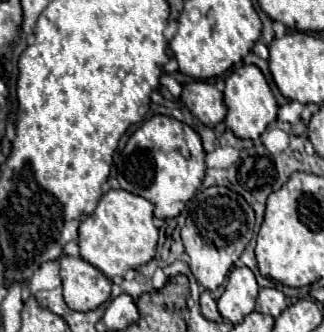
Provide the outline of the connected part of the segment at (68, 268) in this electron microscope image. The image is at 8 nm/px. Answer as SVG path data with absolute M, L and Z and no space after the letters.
M61 256L59 274L63 280L63 298L71 310L95 310L111 296L109 278L83 258Z

